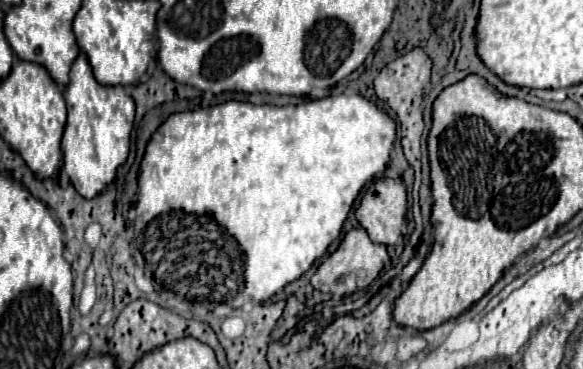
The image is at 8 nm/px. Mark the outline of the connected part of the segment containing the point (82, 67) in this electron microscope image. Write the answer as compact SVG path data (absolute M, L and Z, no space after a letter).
M82 53L78 55L78 59L72 65L70 83L64 91L64 97L66 97L66 105L68 105L68 123L66 123L64 137L62 137L62 153L64 153L64 167L62 169L68 175L74 189L82 197L92 199L116 179L118 169L128 159L130 133L132 133L132 127L134 127L134 99L124 87L104 87L104 85L100 85L94 79L92 69L88 65L88 59Z

